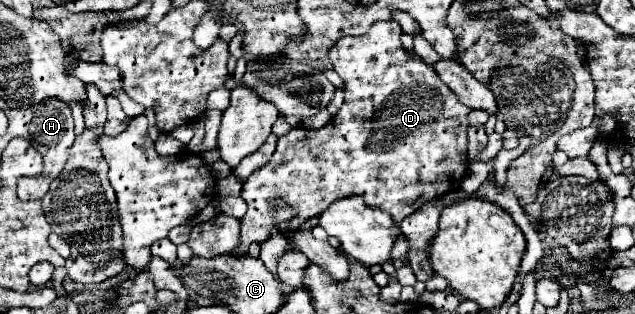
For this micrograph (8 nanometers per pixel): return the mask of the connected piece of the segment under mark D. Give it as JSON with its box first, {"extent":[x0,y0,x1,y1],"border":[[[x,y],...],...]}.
{"extent":[232,22,470,256],"border":[[[376,22],[364,36],[346,36],[330,50],[332,68],[346,84],[344,104],[324,128],[292,128],[286,136],[280,136],[270,162],[244,182],[240,198],[248,204],[248,212],[240,220],[240,242],[232,250],[234,256],[244,256],[252,242],[266,240],[268,228],[276,226],[274,206],[278,200],[284,200],[294,212],[298,212],[298,218],[292,220],[290,228],[296,228],[318,212],[322,214],[332,202],[346,196],[362,196],[368,206],[390,212],[394,222],[400,224],[420,208],[414,204],[426,204],[460,188],[468,170],[466,130],[470,110],[458,102],[454,92],[440,80],[432,66],[426,66],[402,48],[400,36],[402,30],[398,22]]]}

